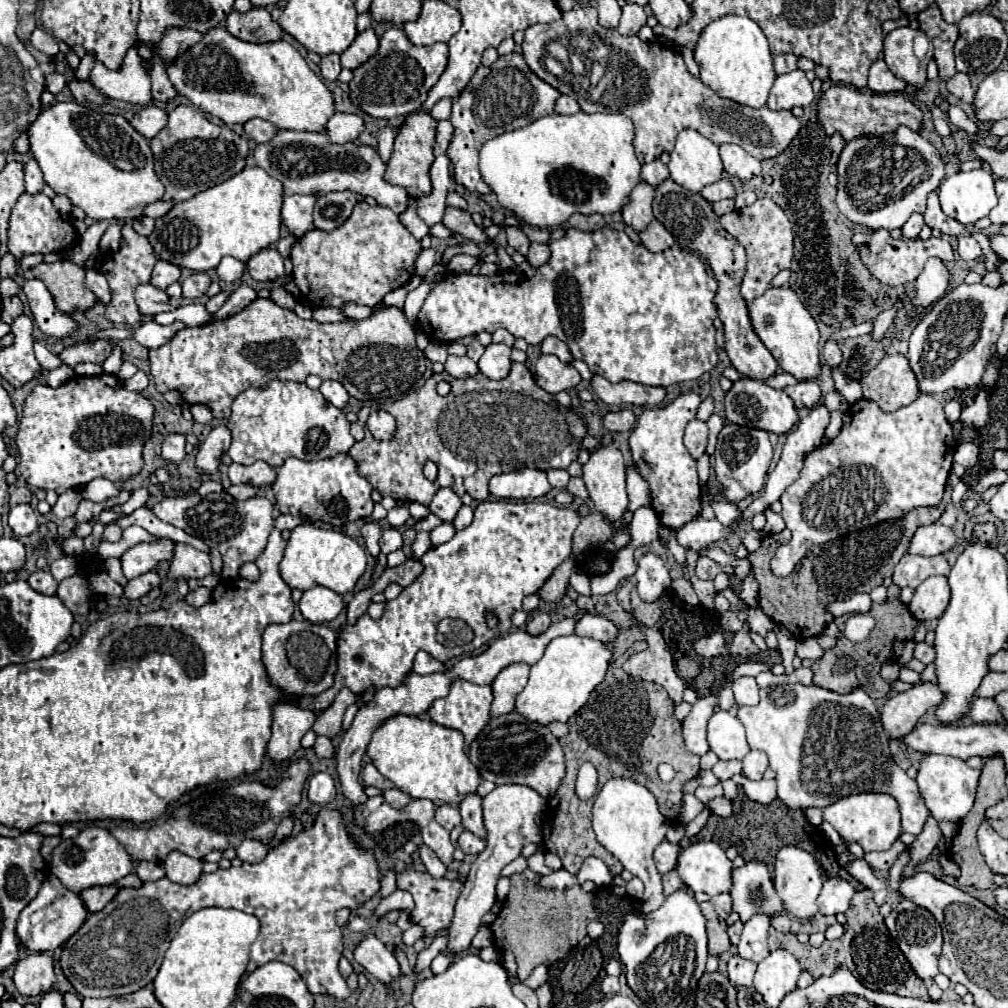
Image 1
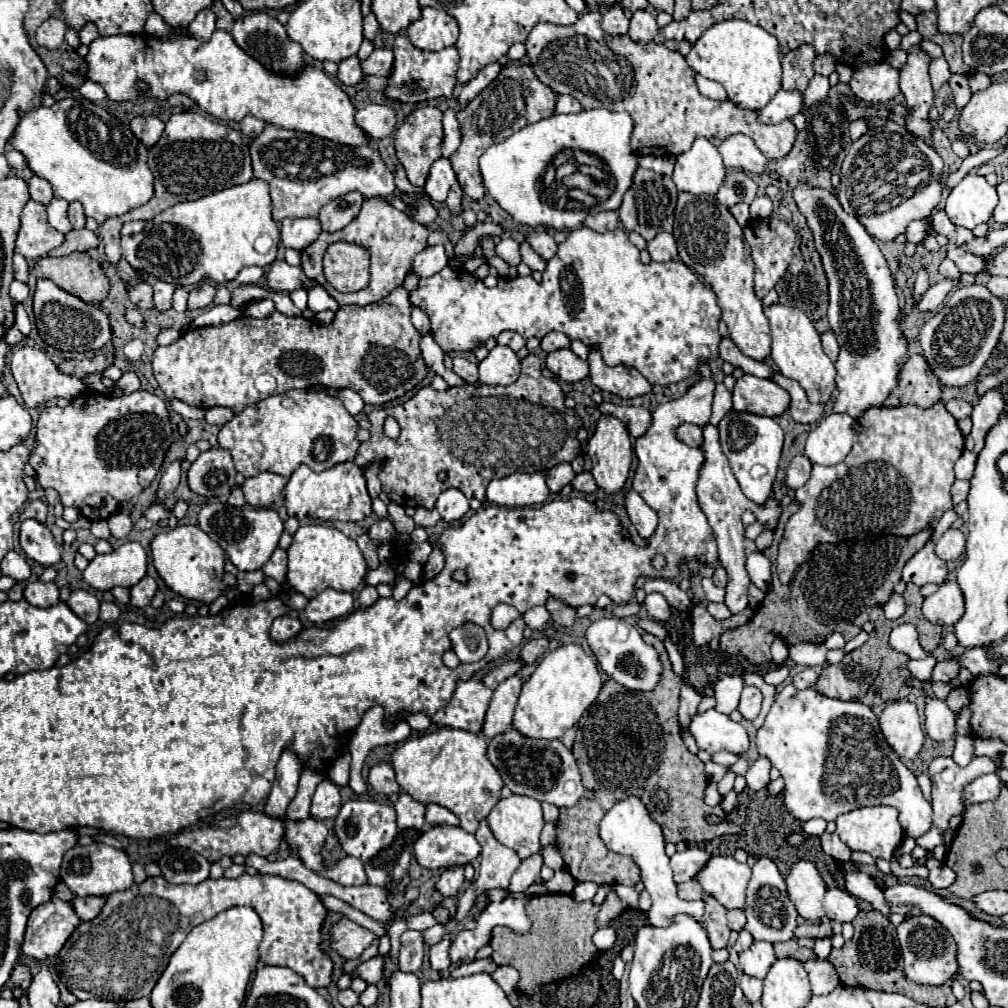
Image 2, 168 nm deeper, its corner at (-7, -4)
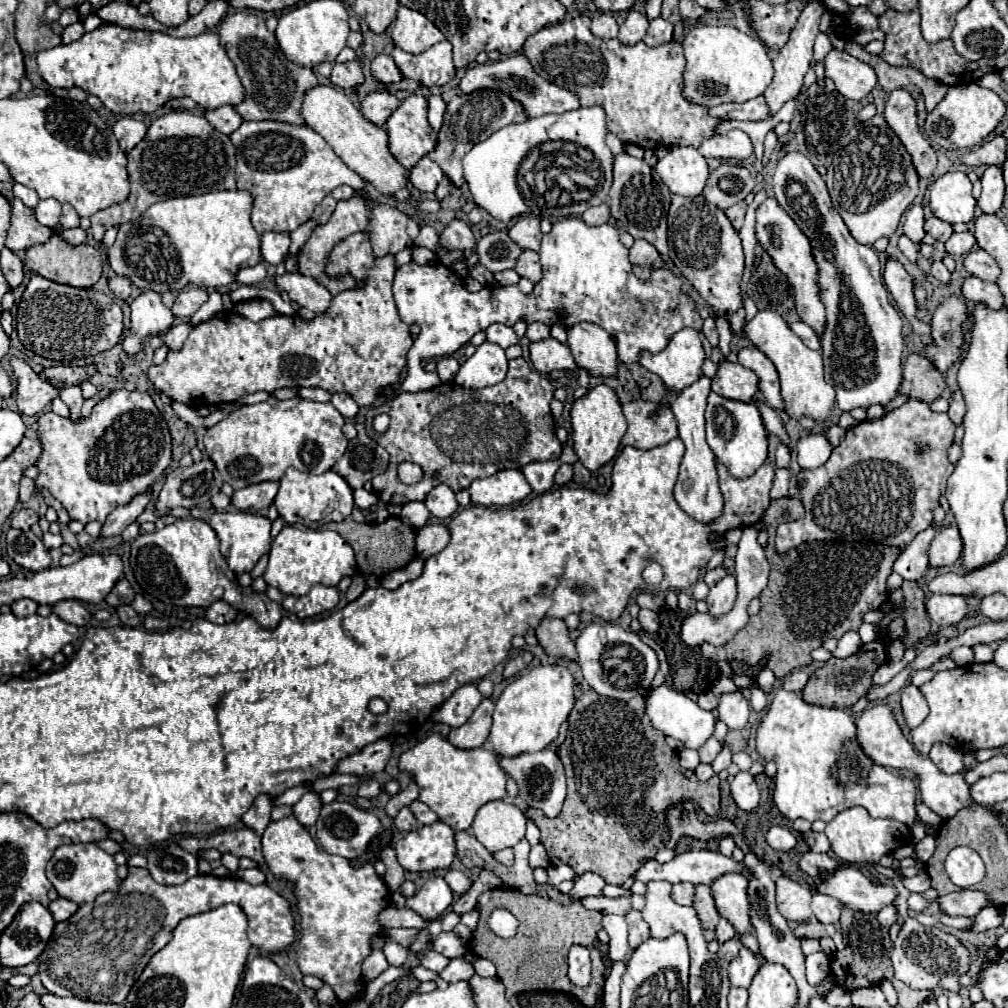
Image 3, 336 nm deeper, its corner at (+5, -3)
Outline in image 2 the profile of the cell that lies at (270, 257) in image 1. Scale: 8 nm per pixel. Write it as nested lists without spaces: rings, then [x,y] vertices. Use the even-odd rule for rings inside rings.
[[[273,262],[267,272],[269,286],[279,292],[293,292],[297,288],[303,288],[307,280],[309,278],[303,274],[301,268],[289,266],[287,262]]]

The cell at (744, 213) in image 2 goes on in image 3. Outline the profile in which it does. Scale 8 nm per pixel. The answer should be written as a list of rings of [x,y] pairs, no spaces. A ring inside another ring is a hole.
[[[741,201],[741,203],[737,203],[737,205],[733,205],[733,207],[729,207],[729,209],[725,211],[725,215],[729,217],[729,221],[731,221],[731,225],[733,225],[735,229],[741,229],[743,217],[745,217],[745,209],[747,209],[747,205],[745,205],[745,201]]]

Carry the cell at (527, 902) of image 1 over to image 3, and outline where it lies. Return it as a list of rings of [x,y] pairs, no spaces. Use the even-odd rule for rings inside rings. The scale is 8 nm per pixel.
[[[491,889],[479,895],[481,905],[479,909],[479,925],[473,933],[473,939],[469,941],[471,951],[477,957],[489,959],[497,967],[497,977],[503,981],[507,989],[507,997],[513,997],[523,991],[563,991],[571,993],[577,999],[583,1001],[583,1005],[593,1007],[597,1001],[597,995],[603,987],[603,971],[605,965],[601,961],[599,951],[593,947],[593,941],[597,939],[597,931],[601,929],[601,913],[589,911],[581,903],[573,905],[561,905],[555,903],[549,897],[539,895],[525,895],[517,889]],[[495,909],[507,909],[519,919],[517,935],[511,939],[497,937],[489,925],[487,919],[491,911]],[[573,945],[581,945],[589,949],[591,953],[591,983],[587,987],[575,987],[567,977],[567,955]]]

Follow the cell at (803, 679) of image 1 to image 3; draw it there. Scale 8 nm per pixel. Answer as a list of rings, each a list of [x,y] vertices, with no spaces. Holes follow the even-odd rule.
[[[795,669],[795,671],[791,671],[791,673],[783,679],[783,689],[785,689],[785,691],[795,691],[795,693],[799,693],[799,691],[807,685],[807,679],[809,679],[809,675],[807,675],[803,669]]]

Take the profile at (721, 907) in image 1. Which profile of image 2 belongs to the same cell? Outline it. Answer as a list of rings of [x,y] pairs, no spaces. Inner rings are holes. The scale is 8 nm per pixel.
[[[729,910],[727,918],[729,918],[729,928],[731,930],[741,932],[745,928],[745,914],[741,910]]]

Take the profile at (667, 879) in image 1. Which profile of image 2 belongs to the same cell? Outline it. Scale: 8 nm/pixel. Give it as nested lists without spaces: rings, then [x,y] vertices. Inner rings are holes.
[[[697,880],[679,884],[679,898],[681,900],[701,900],[703,896],[705,896],[705,892]]]

